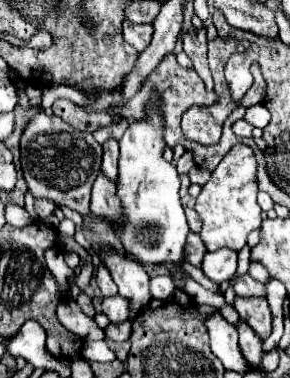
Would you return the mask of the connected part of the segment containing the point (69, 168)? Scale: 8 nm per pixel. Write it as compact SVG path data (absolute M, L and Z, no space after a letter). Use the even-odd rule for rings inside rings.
M38 113L22 135L22 171L28 189L38 199L50 199L58 207L74 209L82 215L90 213L90 189L100 171L102 147L88 133L82 133L56 115Z

